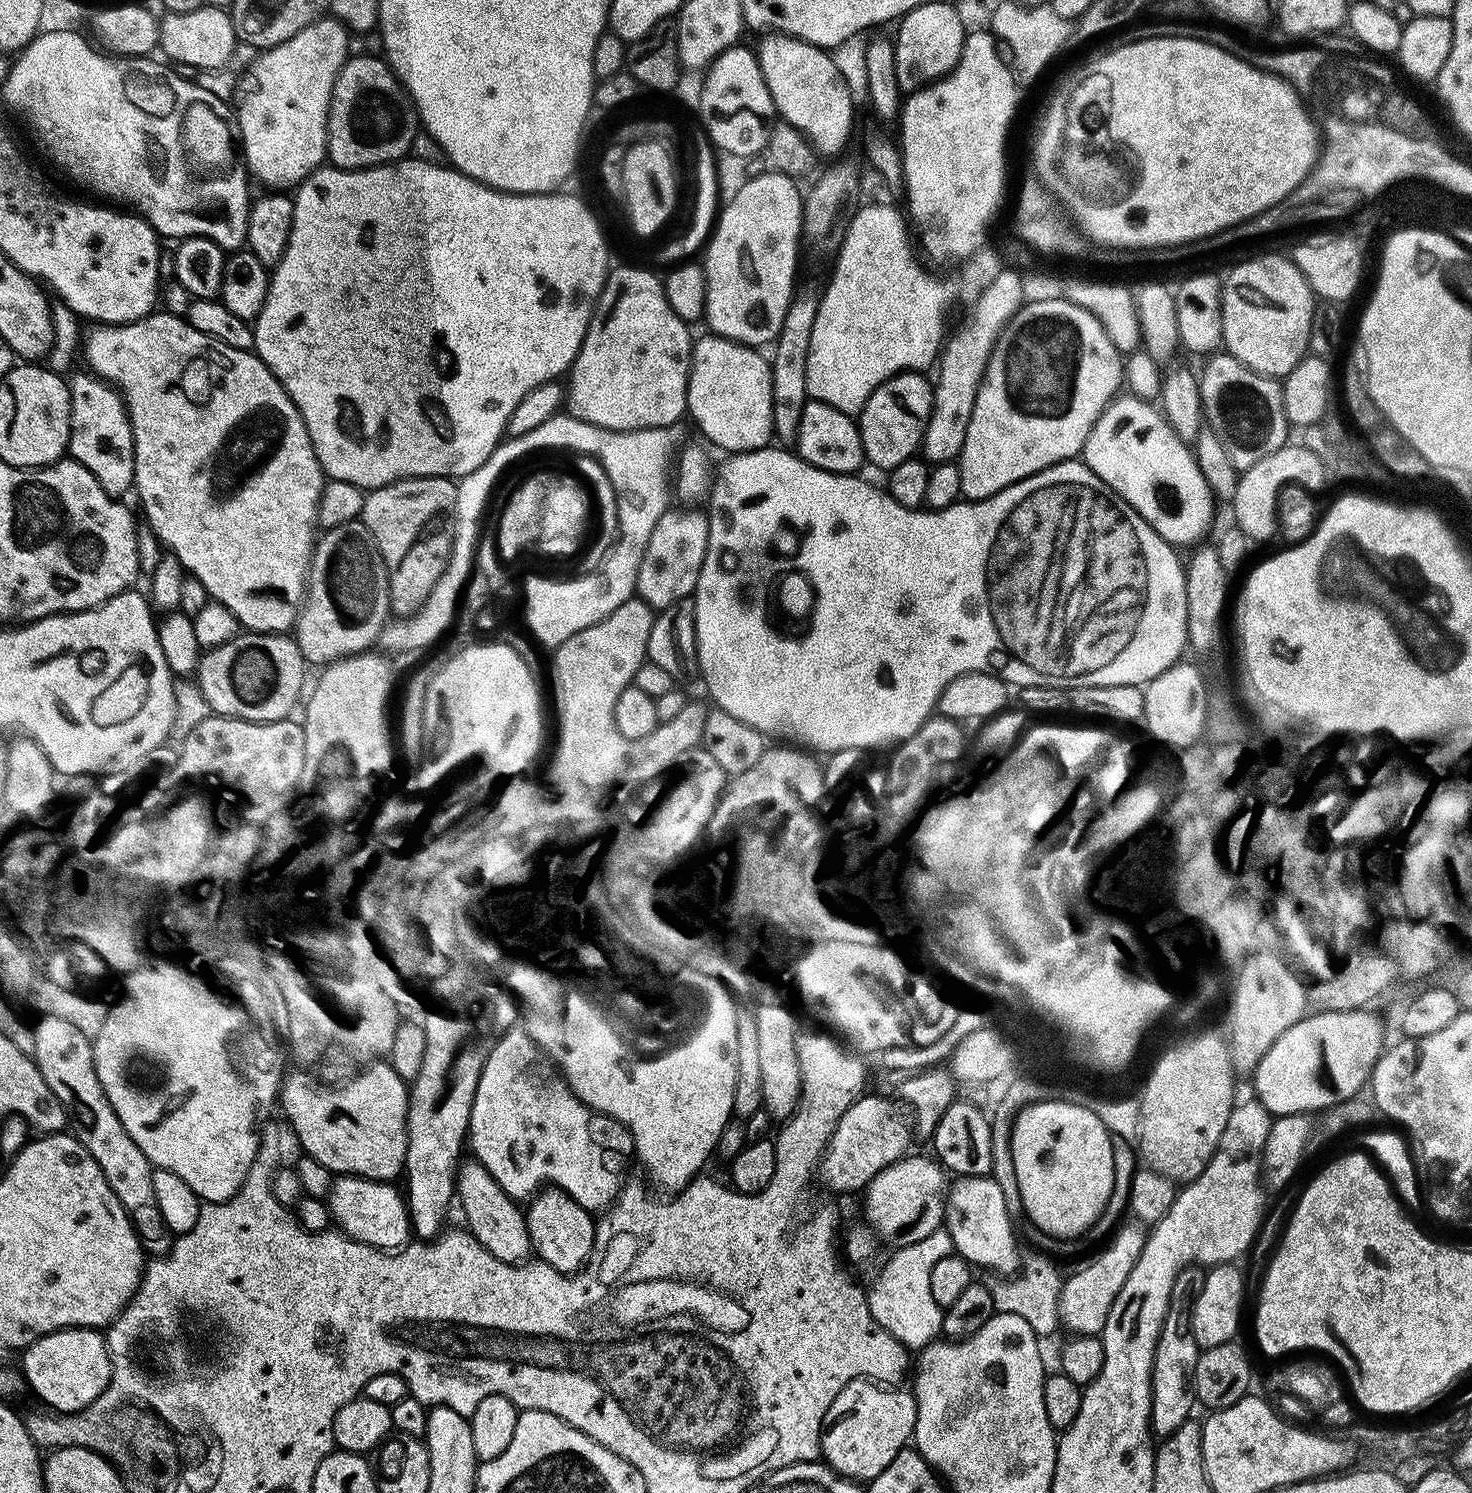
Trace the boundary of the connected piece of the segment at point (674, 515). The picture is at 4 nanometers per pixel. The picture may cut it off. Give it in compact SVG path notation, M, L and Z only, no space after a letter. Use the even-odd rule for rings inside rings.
M669 507L662 518L658 518L658 526L654 526L650 542L646 542L646 550L638 566L635 595L653 610L674 606L674 602L687 600L695 593L698 574L706 558L708 517L703 511L695 512L692 508L695 507Z

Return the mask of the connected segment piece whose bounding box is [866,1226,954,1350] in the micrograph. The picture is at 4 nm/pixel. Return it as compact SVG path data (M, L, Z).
M940 1227L934 1234L896 1248L893 1256L876 1276L872 1289L866 1295L870 1314L882 1330L886 1330L899 1344L909 1350L923 1350L927 1344L935 1344L944 1330L944 1308L934 1300L930 1290L930 1274L942 1258L953 1255L954 1249L948 1229Z

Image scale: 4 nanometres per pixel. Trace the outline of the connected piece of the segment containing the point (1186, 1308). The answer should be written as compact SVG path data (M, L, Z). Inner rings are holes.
M1200 1266L1183 1268L1170 1294L1170 1306L1160 1331L1152 1367L1151 1422L1153 1433L1160 1438L1169 1436L1178 1430L1178 1426L1186 1423L1193 1415L1192 1404L1197 1403L1196 1394L1192 1390L1192 1379L1202 1349L1192 1333L1192 1308L1196 1305L1198 1294L1202 1294L1205 1275L1205 1269Z

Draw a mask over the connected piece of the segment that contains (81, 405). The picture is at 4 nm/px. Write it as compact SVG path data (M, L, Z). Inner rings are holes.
M83 370L71 377L68 389L72 395L72 429L68 439L71 459L77 460L106 490L106 494L117 498L123 492L131 493L134 488L134 438L128 410L124 399L111 384L100 379L91 371Z

